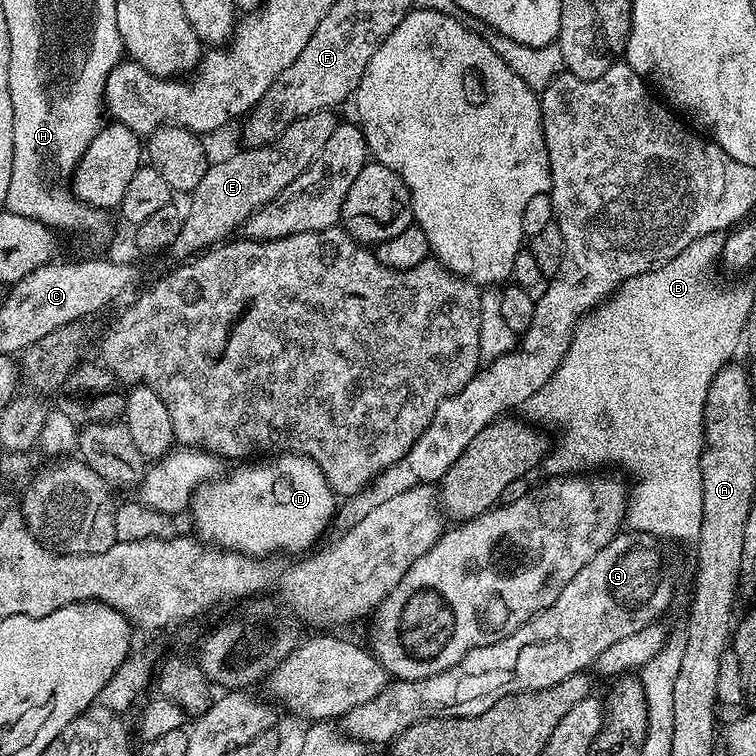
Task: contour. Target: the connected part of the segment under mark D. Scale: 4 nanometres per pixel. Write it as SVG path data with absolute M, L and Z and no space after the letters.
M272 454L259 462L244 462L233 468L236 468L233 472L225 471L219 478L201 484L192 496L190 513L192 512L192 520L196 523L194 532L205 544L261 558L275 557L275 552L304 554L313 547L311 544L327 530L328 523L337 515L337 493L332 491L322 470L309 456Z

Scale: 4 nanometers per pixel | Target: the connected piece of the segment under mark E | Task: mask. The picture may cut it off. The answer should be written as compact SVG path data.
M332 110L306 114L306 118L298 118L298 122L290 122L290 126L286 126L286 130L282 130L282 134L278 134L278 138L274 138L269 144L263 144L257 148L248 146L243 149L245 152L236 152L233 156L218 161L217 164L216 161L209 163L206 174L202 174L202 182L198 182L198 186L190 194L189 200L192 201L188 204L188 212L186 208L186 215L180 221L178 238L174 238L170 249L171 255L184 256L180 258L191 257L193 254L215 248L234 234L231 232L236 231L237 233L243 229L250 214L266 206L270 198L282 194L282 190L286 190L286 186L290 186L290 182L294 182L298 174L305 172L310 162L318 158L318 154L322 154L322 146L326 146L330 134L334 134L336 129L338 123L336 114Z

